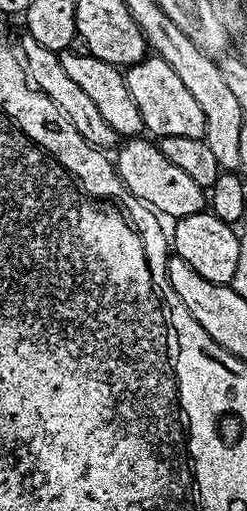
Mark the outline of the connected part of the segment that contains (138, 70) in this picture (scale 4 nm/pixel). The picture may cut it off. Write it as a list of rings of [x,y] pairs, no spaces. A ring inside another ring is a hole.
[[[146,56],[141,62],[134,63],[123,71],[126,88],[142,112],[144,130],[157,139],[166,136],[194,136],[203,138],[206,132],[206,116],[202,116],[202,107],[198,100],[190,96],[190,88],[178,80],[178,72],[158,56]]]

